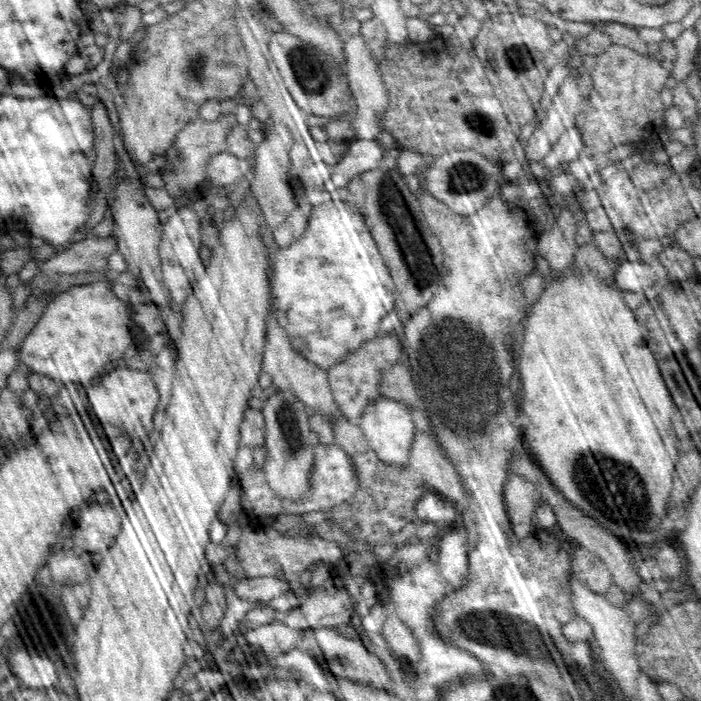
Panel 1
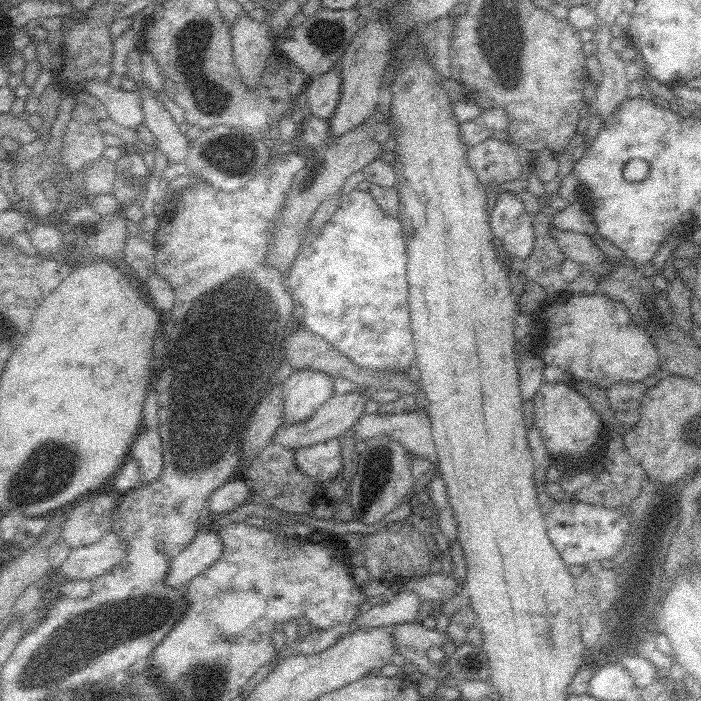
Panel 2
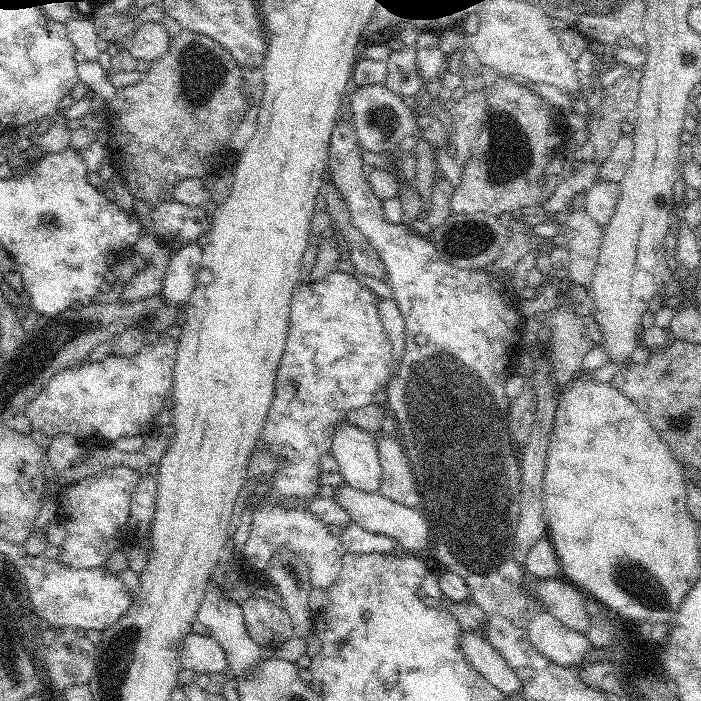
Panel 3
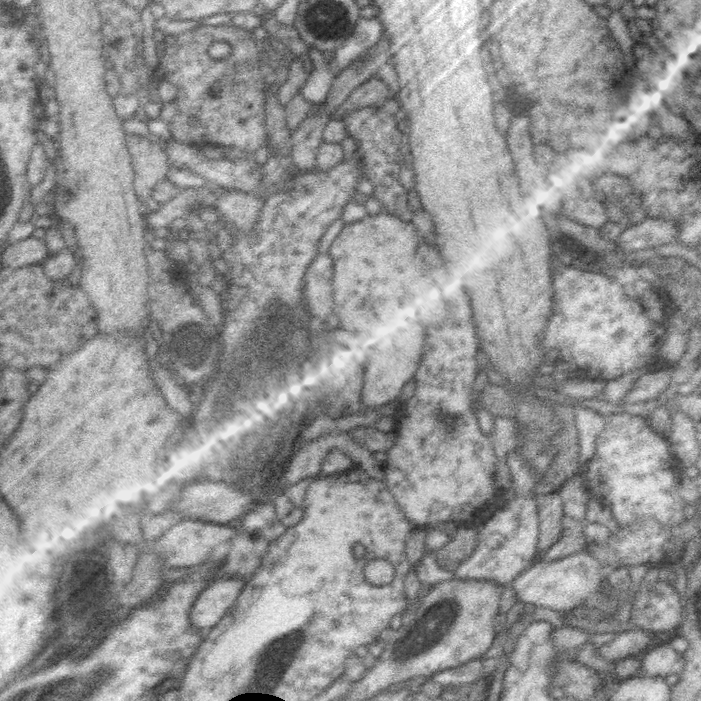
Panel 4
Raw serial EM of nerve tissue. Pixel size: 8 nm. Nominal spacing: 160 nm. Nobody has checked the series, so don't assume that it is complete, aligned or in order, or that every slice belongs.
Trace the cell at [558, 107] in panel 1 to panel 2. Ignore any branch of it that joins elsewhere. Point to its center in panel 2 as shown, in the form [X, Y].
[159, 121]

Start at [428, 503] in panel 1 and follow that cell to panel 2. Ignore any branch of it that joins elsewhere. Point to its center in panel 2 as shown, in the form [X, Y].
[233, 493]

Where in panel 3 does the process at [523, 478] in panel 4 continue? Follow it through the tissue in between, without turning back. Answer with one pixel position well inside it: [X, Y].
[224, 618]

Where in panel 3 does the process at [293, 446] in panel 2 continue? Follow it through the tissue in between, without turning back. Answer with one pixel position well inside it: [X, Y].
[373, 513]

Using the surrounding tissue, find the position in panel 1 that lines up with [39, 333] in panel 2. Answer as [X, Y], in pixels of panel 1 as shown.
[646, 371]

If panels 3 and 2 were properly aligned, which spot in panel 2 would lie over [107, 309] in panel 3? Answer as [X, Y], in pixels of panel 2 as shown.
[580, 251]

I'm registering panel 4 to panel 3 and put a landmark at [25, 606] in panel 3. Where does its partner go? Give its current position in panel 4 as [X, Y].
[700, 545]

